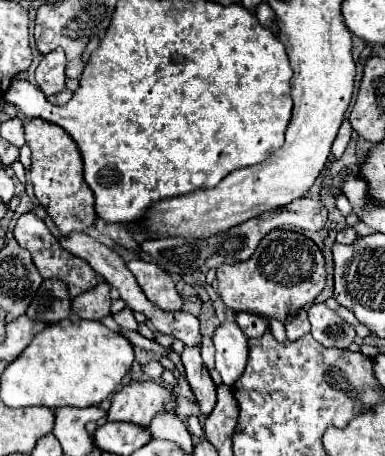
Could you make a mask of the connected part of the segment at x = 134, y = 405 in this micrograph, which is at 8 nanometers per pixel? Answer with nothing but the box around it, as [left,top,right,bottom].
[108,382,178,426]

